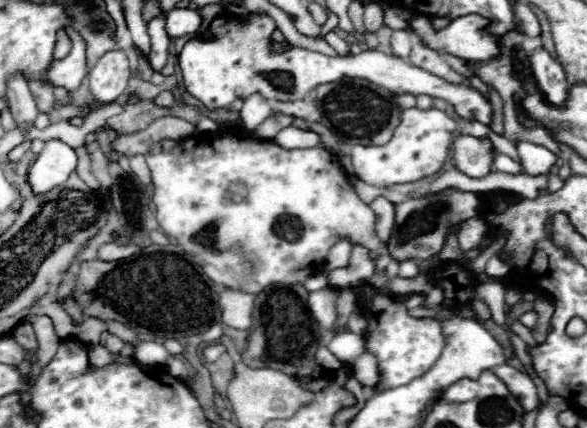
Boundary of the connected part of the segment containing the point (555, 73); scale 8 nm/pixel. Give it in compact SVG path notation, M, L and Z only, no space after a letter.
M541 50L529 56L529 66L541 92L545 92L547 100L551 104L565 104L569 84L567 84L561 64L555 58L551 58L547 50Z

